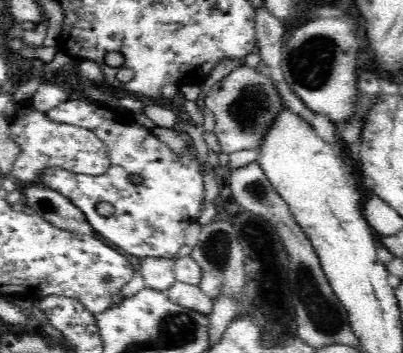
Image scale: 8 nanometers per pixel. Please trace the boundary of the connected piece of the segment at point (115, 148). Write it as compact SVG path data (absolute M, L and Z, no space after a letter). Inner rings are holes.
M70 98L48 111L47 115L51 121L92 130L107 147L111 164L99 176L50 167L44 169L41 184L50 186L74 203L94 228L95 235L107 241L110 247L139 258L174 257L185 245L185 229L198 222L204 211L206 191L199 161L175 155L152 129L138 125L130 110L105 107L95 100ZM130 175L140 177L141 183L130 182ZM101 201L108 201L116 208L112 217L102 217L97 213L96 205Z

